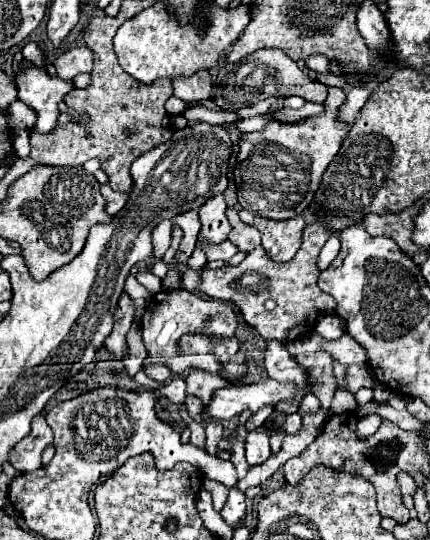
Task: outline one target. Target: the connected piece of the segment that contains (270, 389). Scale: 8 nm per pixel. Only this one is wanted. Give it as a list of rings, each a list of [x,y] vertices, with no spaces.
[[[263,378],[259,384],[233,384],[213,392],[211,402],[203,412],[211,420],[231,420],[243,410],[257,412],[267,404],[275,406],[279,400],[289,400],[293,398],[293,392],[295,386],[291,382],[279,384],[273,378]]]

